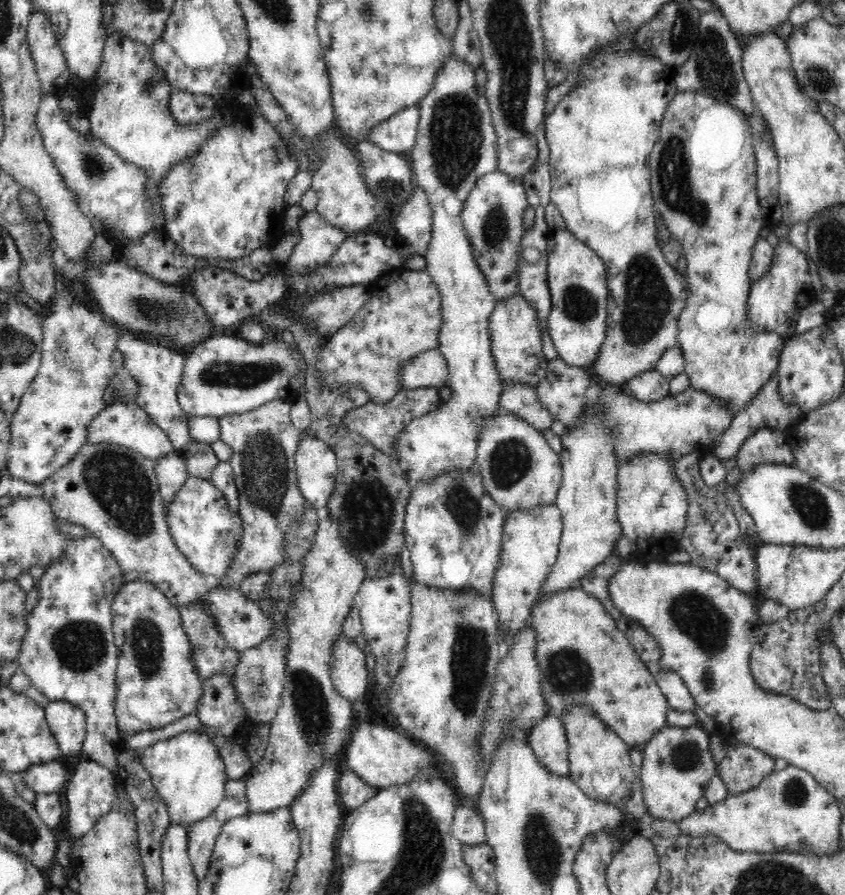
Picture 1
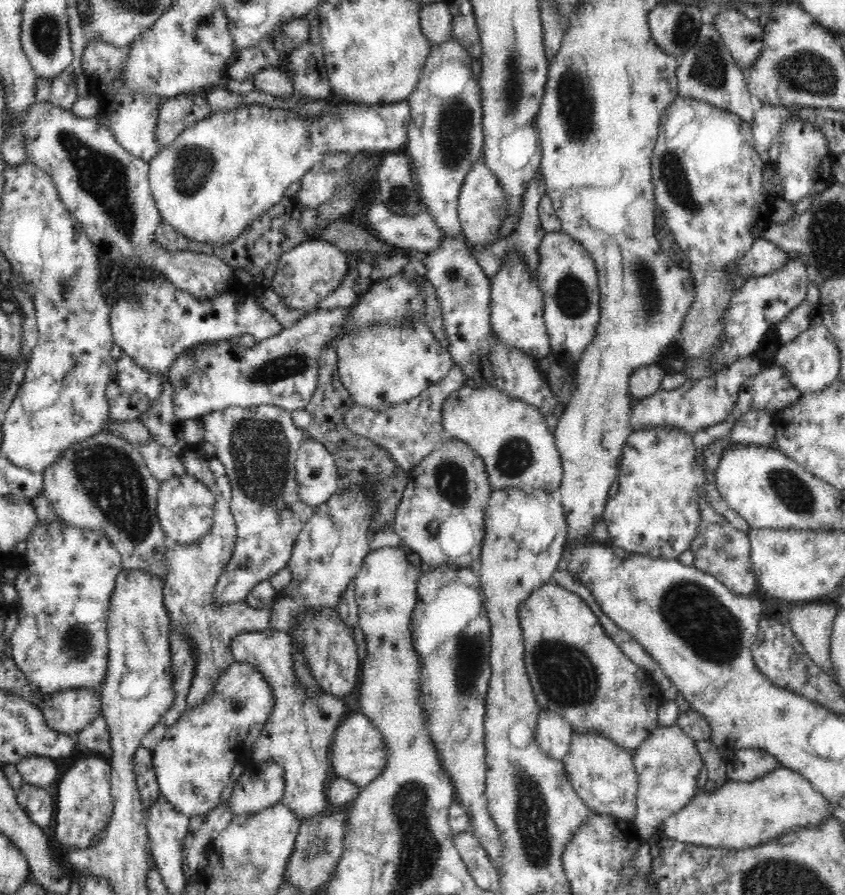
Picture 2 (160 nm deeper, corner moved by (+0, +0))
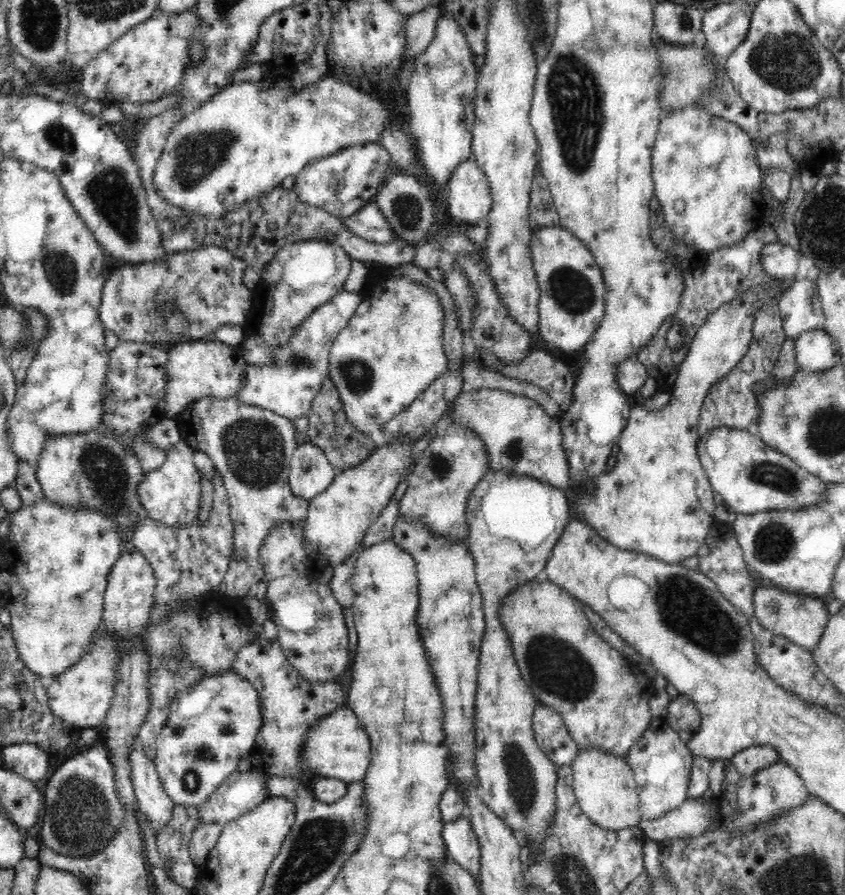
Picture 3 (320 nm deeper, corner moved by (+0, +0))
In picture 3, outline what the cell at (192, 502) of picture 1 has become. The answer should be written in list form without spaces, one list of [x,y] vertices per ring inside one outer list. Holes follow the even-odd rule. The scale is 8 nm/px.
[[[181,440],[167,450],[165,463],[161,467],[145,471],[145,477],[137,486],[137,493],[149,518],[168,527],[196,523],[201,507],[201,475],[195,468],[195,452],[186,441]]]

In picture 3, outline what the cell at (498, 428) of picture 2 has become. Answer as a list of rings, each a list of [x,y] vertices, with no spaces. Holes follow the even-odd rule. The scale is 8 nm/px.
[[[477,389],[461,393],[451,404],[454,407],[451,422],[466,425],[482,439],[489,458],[489,468],[506,471],[510,475],[528,475],[554,488],[565,490],[570,484],[570,467],[562,445],[559,419],[554,419],[536,400],[500,389]]]

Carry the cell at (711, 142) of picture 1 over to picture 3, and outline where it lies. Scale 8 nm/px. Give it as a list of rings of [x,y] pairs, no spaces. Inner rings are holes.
[[[684,106],[684,108],[678,108],[678,110],[672,110],[670,113],[664,113],[661,118],[657,137],[655,138],[654,148],[652,151],[652,176],[654,181],[654,196],[661,204],[664,220],[672,232],[678,239],[684,242],[690,248],[696,248],[701,252],[701,256],[710,254],[714,250],[720,250],[720,248],[726,248],[734,245],[740,240],[744,240],[744,237],[754,229],[762,228],[765,218],[766,203],[761,193],[761,182],[763,180],[763,172],[758,164],[755,146],[752,145],[753,140],[751,136],[748,136],[746,132],[742,130],[737,124],[724,120],[722,117],[718,117],[711,114],[707,109],[694,108],[693,106]]]

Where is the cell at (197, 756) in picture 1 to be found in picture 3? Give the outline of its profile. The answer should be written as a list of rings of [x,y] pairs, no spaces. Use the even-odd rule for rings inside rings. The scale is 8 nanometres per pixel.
[[[233,670],[200,679],[194,694],[192,685],[178,691],[170,703],[166,727],[158,736],[157,756],[153,761],[169,798],[176,805],[203,805],[225,778],[236,772],[241,759],[250,756],[261,728],[258,691]],[[198,698],[206,704],[206,710],[200,714],[198,710],[192,710],[192,704],[198,704]]]

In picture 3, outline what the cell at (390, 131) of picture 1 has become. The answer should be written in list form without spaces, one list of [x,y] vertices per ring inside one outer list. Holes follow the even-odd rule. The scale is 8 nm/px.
[[[329,73],[313,84],[307,84],[304,91],[296,92],[296,96],[268,96],[273,81],[265,76],[255,82],[231,81],[193,113],[184,116],[168,133],[152,178],[158,193],[168,203],[192,215],[219,219],[246,201],[266,195],[282,184],[284,178],[296,176],[310,163],[350,145],[378,142],[385,122],[397,118],[378,99],[371,98],[368,92]]]

